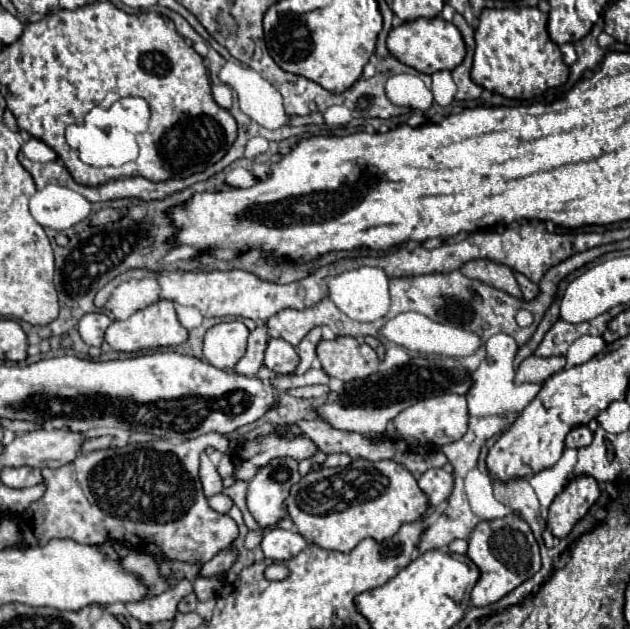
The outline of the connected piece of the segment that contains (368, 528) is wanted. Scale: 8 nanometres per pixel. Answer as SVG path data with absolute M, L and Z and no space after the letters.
M353 459L347 467L321 467L319 471L311 471L295 487L291 487L291 495L287 497L285 505L291 521L297 525L305 539L311 539L323 549L335 549L341 553L353 551L357 543L367 537L375 539L377 543L391 539L401 529L401 525L419 521L429 509L427 495L423 495L417 479L411 471L407 471L407 467L395 461L373 463L367 459Z

